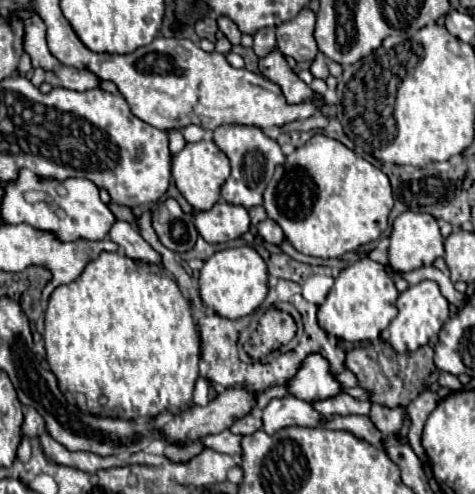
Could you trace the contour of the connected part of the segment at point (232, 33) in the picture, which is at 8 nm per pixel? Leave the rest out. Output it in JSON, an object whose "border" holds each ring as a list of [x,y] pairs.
{"border":[[[219,16],[219,18],[217,18],[217,24],[219,24],[219,30],[227,36],[227,40],[229,40],[231,44],[239,44],[239,40],[241,40],[241,32],[239,32],[239,28],[237,28],[229,18]]]}

